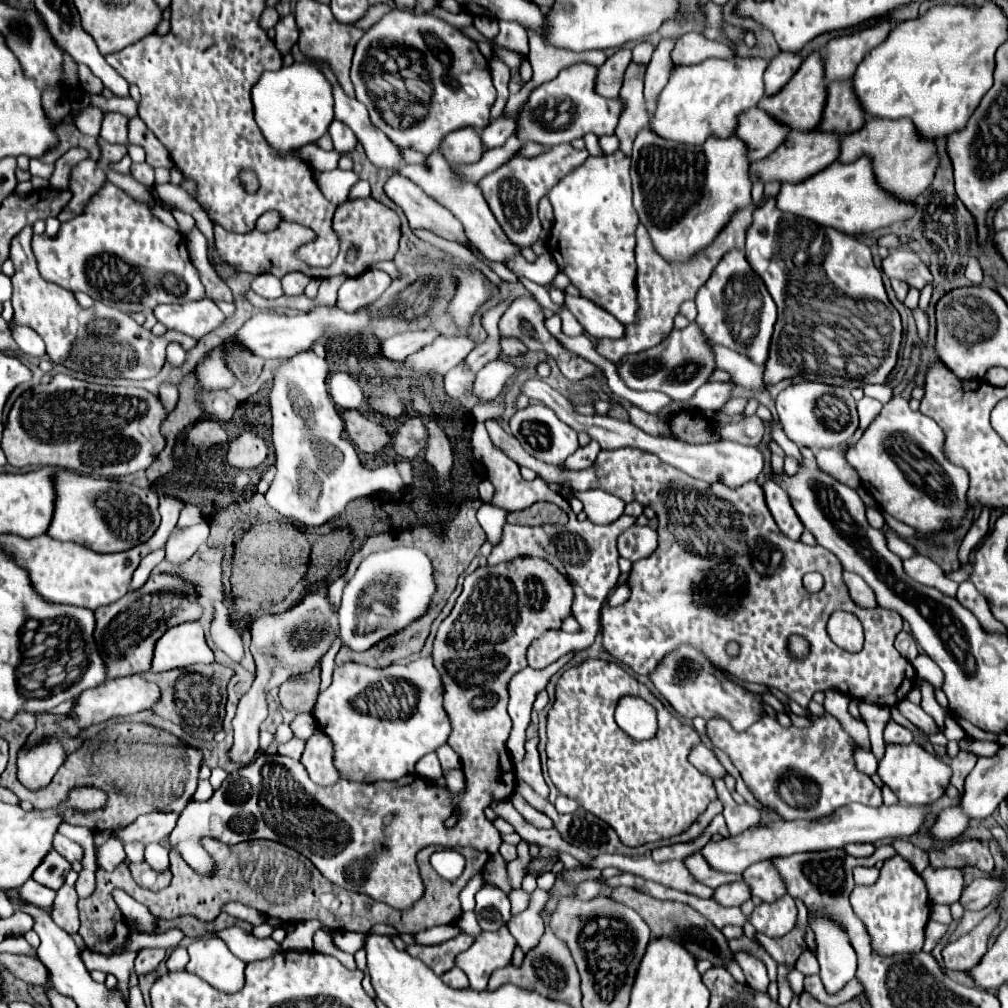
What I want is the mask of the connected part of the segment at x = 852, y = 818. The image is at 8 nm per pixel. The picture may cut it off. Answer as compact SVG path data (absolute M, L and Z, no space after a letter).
M851 803L837 813L813 821L775 821L771 825L757 825L747 829L737 837L727 837L721 841L707 841L701 847L701 855L715 871L723 873L743 873L753 861L783 857L801 851L823 851L823 849L843 849L849 843L875 843L879 839L907 839L915 835L927 819L927 811L923 807L905 807L897 805L881 805L867 807L861 803Z

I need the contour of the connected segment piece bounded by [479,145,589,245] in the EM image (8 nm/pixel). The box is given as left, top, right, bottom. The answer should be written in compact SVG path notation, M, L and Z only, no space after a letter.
M559 145L557 149L549 149L533 159L515 157L513 163L505 163L503 167L495 169L479 181L481 191L485 193L485 199L489 201L497 223L511 241L517 241L519 245L533 245L535 241L547 237L547 231L541 227L537 217L539 199L545 197L551 187L559 183L559 179L577 169L587 157L589 153L585 149L577 151L571 145Z

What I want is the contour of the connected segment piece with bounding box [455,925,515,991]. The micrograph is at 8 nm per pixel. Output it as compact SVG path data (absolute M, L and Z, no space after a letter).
M507 925L497 931L481 931L475 935L473 945L459 953L455 965L465 971L469 977L469 987L475 991L483 991L487 987L489 975L511 963L511 955L515 949L515 939L511 937Z

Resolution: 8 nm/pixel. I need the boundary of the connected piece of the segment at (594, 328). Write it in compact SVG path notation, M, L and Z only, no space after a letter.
M567 291L565 293L565 305L567 309L577 317L577 321L583 325L583 329L595 337L595 339L621 339L623 337L623 325L605 309L601 309L597 303L589 301L587 297L573 297Z

